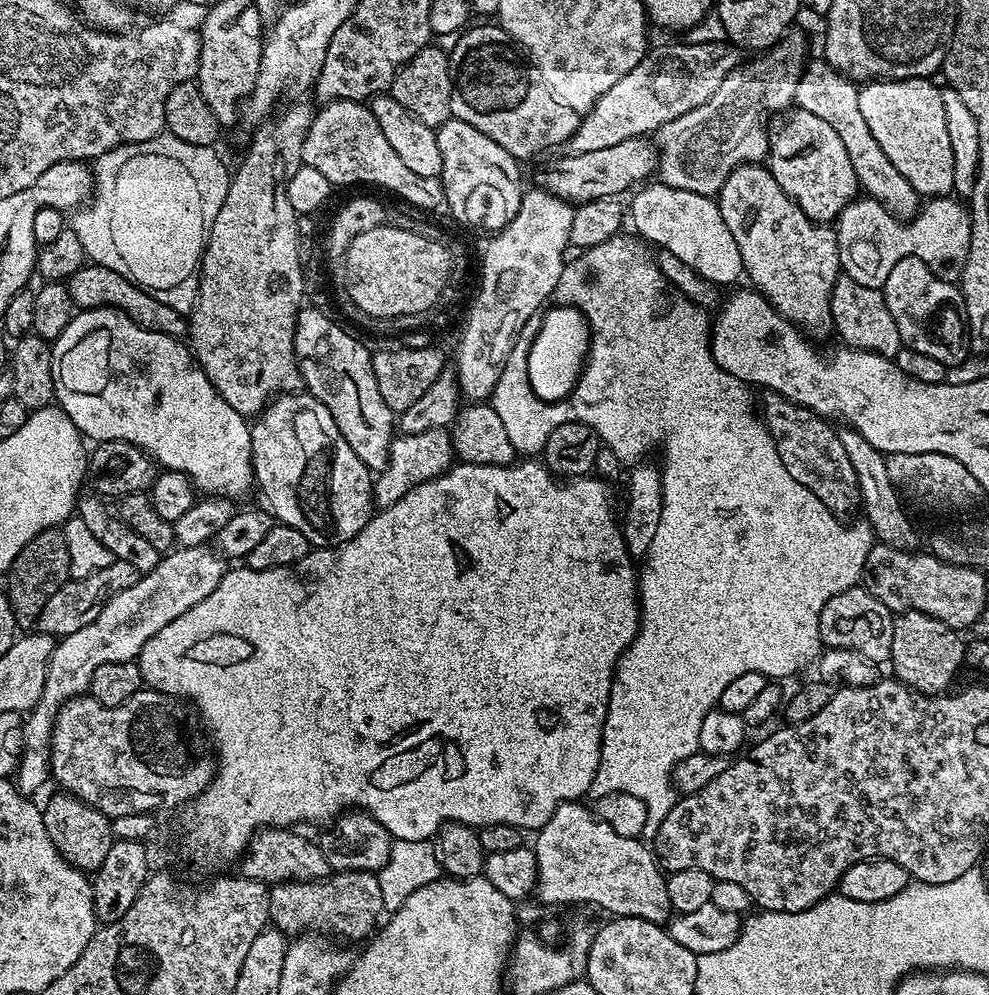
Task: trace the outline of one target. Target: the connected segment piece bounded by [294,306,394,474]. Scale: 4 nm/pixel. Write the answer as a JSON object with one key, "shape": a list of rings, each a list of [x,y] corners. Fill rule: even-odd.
{"shape":[[[304,306],[296,314],[296,333],[294,334],[294,350],[296,366],[300,370],[300,378],[308,395],[313,396],[338,422],[338,430],[342,430],[342,438],[350,442],[350,450],[362,458],[362,462],[378,474],[388,464],[388,451],[394,439],[394,414],[386,402],[382,402],[382,390],[378,390],[378,382],[372,369],[372,352],[360,340],[355,340],[344,328],[339,328],[330,317],[316,308]]]}

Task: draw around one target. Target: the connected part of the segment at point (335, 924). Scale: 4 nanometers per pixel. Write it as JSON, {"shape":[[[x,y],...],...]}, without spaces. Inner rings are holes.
{"shape":[[[333,871],[324,880],[273,884],[268,889],[268,897],[271,927],[285,934],[308,934],[315,930],[320,934],[341,936],[344,940],[364,942],[377,931],[386,912],[382,886],[378,886],[375,872]]]}

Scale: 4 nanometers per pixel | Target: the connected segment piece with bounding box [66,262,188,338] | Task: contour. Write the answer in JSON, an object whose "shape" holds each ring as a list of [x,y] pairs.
{"shape":[[[91,262],[85,263],[84,267],[68,277],[66,283],[70,298],[77,309],[117,308],[118,311],[124,311],[138,326],[148,331],[157,331],[158,334],[177,338],[184,338],[188,335],[188,320],[184,314],[174,309],[173,306],[160,302],[144,288],[131,284],[126,278],[122,278],[122,274],[106,266]]]}

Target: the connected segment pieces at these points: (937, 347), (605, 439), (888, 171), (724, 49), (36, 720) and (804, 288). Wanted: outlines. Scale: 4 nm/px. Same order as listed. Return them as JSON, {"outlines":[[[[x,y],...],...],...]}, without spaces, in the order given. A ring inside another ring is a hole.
{"outlines":[[[[901,256],[888,269],[888,277],[882,289],[886,306],[890,306],[890,315],[898,326],[900,343],[918,354],[927,354],[929,358],[938,358],[938,362],[951,365],[969,359],[970,341],[968,339],[968,315],[964,305],[964,295],[952,280],[938,278],[916,256]]],[[[617,234],[598,246],[581,251],[576,261],[565,263],[562,274],[558,278],[558,286],[552,291],[551,299],[557,305],[572,305],[580,309],[588,325],[591,328],[591,344],[588,347],[587,359],[583,364],[583,371],[576,382],[576,386],[564,400],[554,402],[542,401],[535,396],[534,390],[528,384],[527,376],[527,355],[530,354],[531,344],[539,332],[539,315],[534,315],[522,326],[522,330],[516,335],[512,344],[510,354],[506,358],[506,366],[498,378],[498,386],[494,386],[490,403],[494,414],[498,414],[510,442],[514,442],[514,450],[524,458],[532,458],[543,453],[546,446],[546,438],[550,438],[552,431],[566,422],[578,422],[591,428],[595,428],[600,435],[601,445],[608,448],[627,466],[635,465],[643,461],[647,452],[652,452],[659,446],[664,451],[664,464],[660,468],[662,486],[662,512],[658,523],[658,530],[650,542],[646,555],[648,569],[641,571],[638,576],[638,599],[640,602],[640,629],[636,631],[634,642],[616,663],[616,674],[612,681],[608,709],[606,710],[606,722],[602,730],[602,742],[600,743],[600,761],[598,770],[594,774],[592,792],[603,794],[606,792],[625,792],[634,794],[634,798],[642,798],[646,802],[646,814],[654,818],[659,824],[662,822],[662,814],[670,814],[673,804],[678,799],[678,793],[672,782],[672,773],[676,767],[690,754],[700,751],[698,746],[698,733],[702,731],[702,718],[713,711],[719,705],[722,698],[722,690],[734,682],[734,678],[747,672],[757,672],[769,678],[780,678],[776,676],[792,676],[800,672],[808,663],[810,665],[821,655],[822,645],[820,642],[820,619],[822,610],[834,594],[842,594],[842,590],[857,587],[861,583],[866,566],[866,558],[870,554],[874,537],[872,527],[866,522],[860,524],[844,524],[841,517],[835,516],[802,482],[790,478],[790,470],[782,466],[782,458],[778,458],[776,444],[772,441],[772,435],[761,417],[752,413],[752,396],[749,385],[732,376],[726,370],[718,366],[718,362],[712,353],[712,342],[710,339],[710,316],[707,311],[685,298],[675,298],[668,304],[668,292],[670,285],[664,280],[661,270],[655,264],[655,258],[650,251],[649,245],[643,239],[635,235],[624,236]],[[588,272],[593,272],[592,280]],[[844,524],[840,532],[844,536],[852,536],[848,544],[857,548],[856,556],[848,552],[843,556],[836,552],[832,544],[828,544],[828,536],[836,532],[836,527]]],[[[823,58],[813,59],[805,67],[804,73],[800,76],[796,99],[796,108],[810,110],[817,118],[823,118],[830,126],[834,126],[838,138],[842,138],[842,146],[850,157],[850,166],[854,166],[856,183],[861,189],[864,188],[871,199],[877,200],[891,216],[902,221],[909,221],[922,207],[920,193],[902,178],[902,173],[894,167],[894,162],[886,158],[882,146],[874,139],[870,125],[866,123],[866,117],[858,107],[858,94],[860,88],[847,76],[843,76],[838,69],[830,67],[828,61]]],[[[731,42],[724,44],[660,44],[649,47],[646,55],[598,102],[589,112],[583,113],[576,133],[568,139],[567,151],[586,154],[590,150],[602,150],[606,146],[618,146],[618,142],[639,140],[655,134],[666,122],[690,114],[702,102],[706,102],[722,86],[722,78],[740,67],[741,49]]],[[[199,544],[193,548],[177,547],[167,554],[161,555],[158,566],[154,570],[143,573],[134,586],[114,594],[106,606],[102,606],[102,614],[90,622],[90,626],[82,626],[82,630],[74,630],[74,634],[63,637],[52,651],[48,660],[48,671],[44,676],[42,698],[27,713],[24,723],[24,748],[20,762],[14,773],[14,783],[25,794],[36,794],[44,783],[50,780],[50,749],[52,747],[52,727],[61,706],[73,696],[83,696],[88,692],[90,678],[94,678],[94,670],[98,666],[106,666],[106,662],[126,662],[136,660],[142,646],[162,630],[162,626],[170,626],[174,618],[182,618],[198,602],[202,602],[212,593],[214,586],[222,582],[226,571],[226,561],[219,552],[211,547]]],[[[759,163],[742,164],[724,179],[718,193],[721,216],[730,228],[734,241],[744,263],[743,275],[752,279],[751,287],[771,302],[777,314],[785,316],[797,328],[813,337],[824,336],[833,331],[832,291],[836,279],[842,274],[840,267],[840,247],[836,233],[827,224],[818,224],[802,211],[792,197],[787,196],[774,182],[772,173]]]]}

